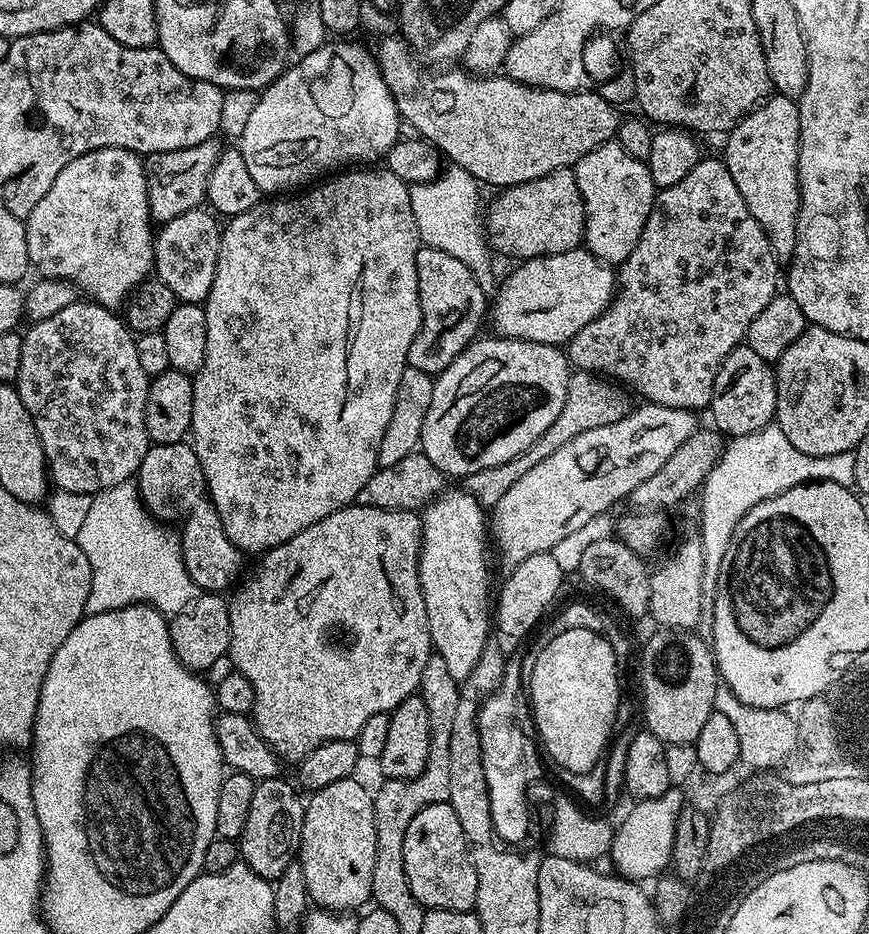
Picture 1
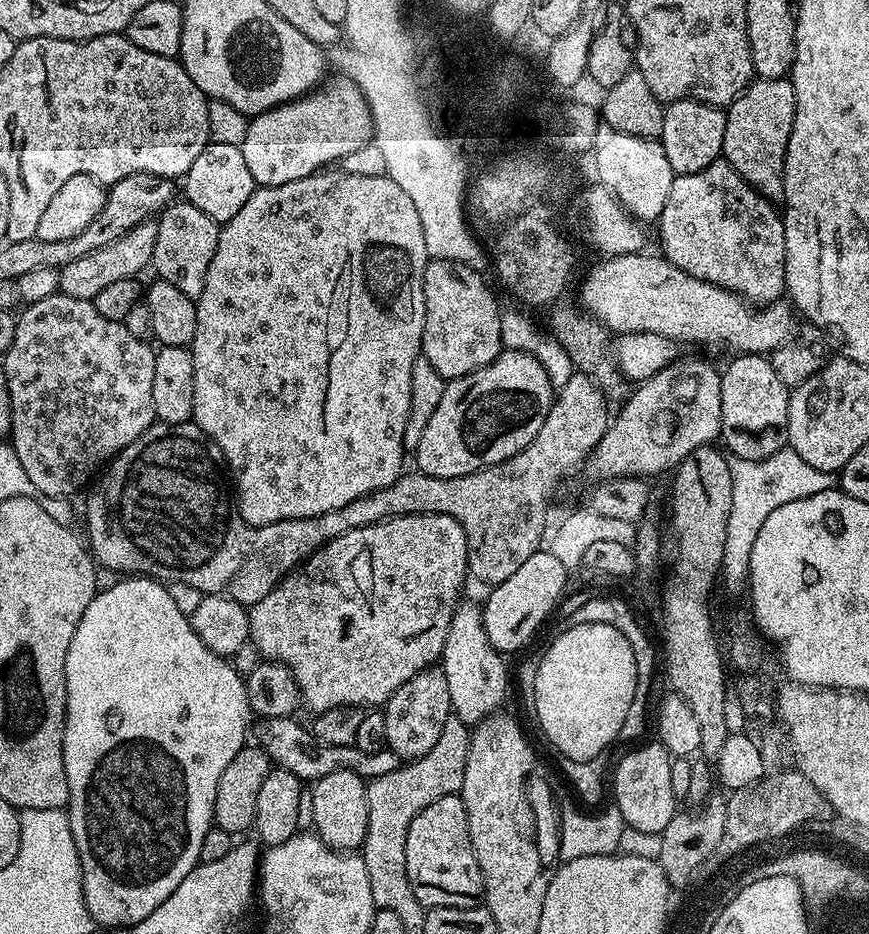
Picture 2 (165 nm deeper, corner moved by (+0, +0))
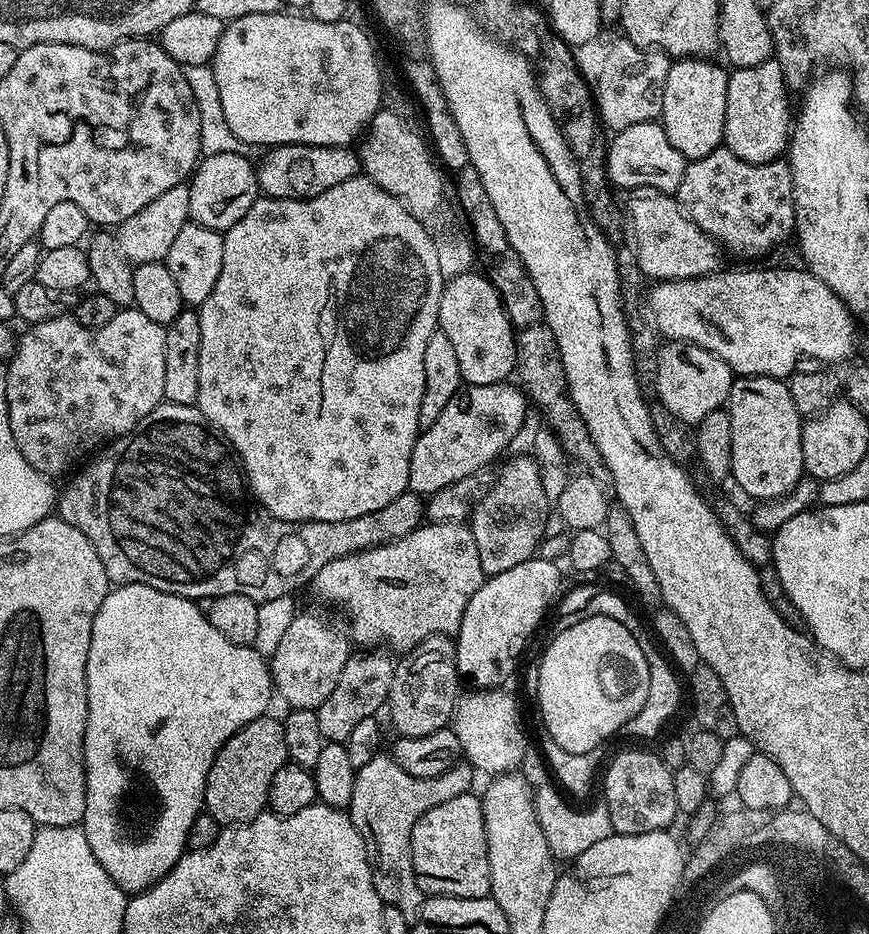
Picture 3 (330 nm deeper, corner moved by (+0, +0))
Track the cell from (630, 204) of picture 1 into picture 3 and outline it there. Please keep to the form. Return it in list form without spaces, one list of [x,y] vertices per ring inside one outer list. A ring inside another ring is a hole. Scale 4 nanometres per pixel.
[[[659,122],[630,126],[615,133],[606,148],[608,158],[608,179],[617,189],[653,188],[663,192],[675,193],[682,182],[686,161],[666,138],[664,126]]]

